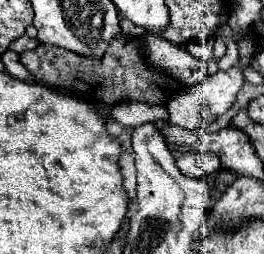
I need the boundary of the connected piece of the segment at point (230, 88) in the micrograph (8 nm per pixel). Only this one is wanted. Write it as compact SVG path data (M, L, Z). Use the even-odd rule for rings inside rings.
M230 68L226 71L219 70L199 84L184 88L176 96L172 96L172 100L168 100L168 104L166 104L168 112L170 112L170 124L178 124L188 130L200 130L200 120L206 114L222 116L234 104L236 92L242 88L242 84L244 84L244 78L240 74L240 68Z

